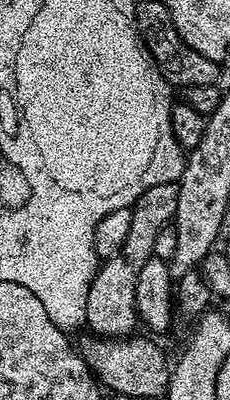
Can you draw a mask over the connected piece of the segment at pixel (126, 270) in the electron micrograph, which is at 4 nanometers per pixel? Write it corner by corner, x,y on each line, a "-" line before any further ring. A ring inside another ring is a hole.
160,183
156,187
148,187
140,199
132,206
132,224
128,230
128,239
124,239
124,247
115,257
107,257
98,266
98,274
88,287
88,303
86,304
86,325
91,334
101,338
112,337
125,339
139,328
140,322
136,311
136,278
144,263
152,259
156,247
156,235
164,231
164,227
172,224
176,215
176,199
178,186
175,183

